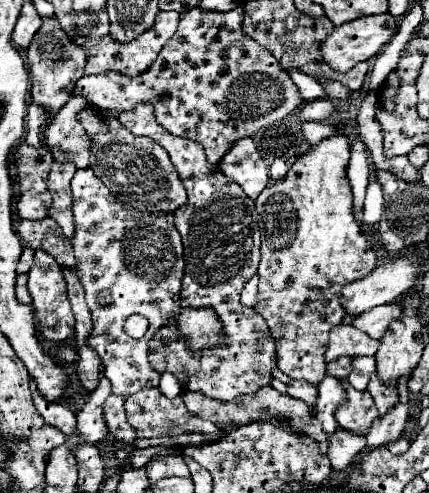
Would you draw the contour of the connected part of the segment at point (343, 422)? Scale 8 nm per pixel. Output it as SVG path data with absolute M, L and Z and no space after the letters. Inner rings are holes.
M343 379L341 385L345 387L347 397L335 409L335 419L343 429L365 435L371 429L373 419L379 415L375 403L371 401L371 395L367 391L357 391L347 379Z

